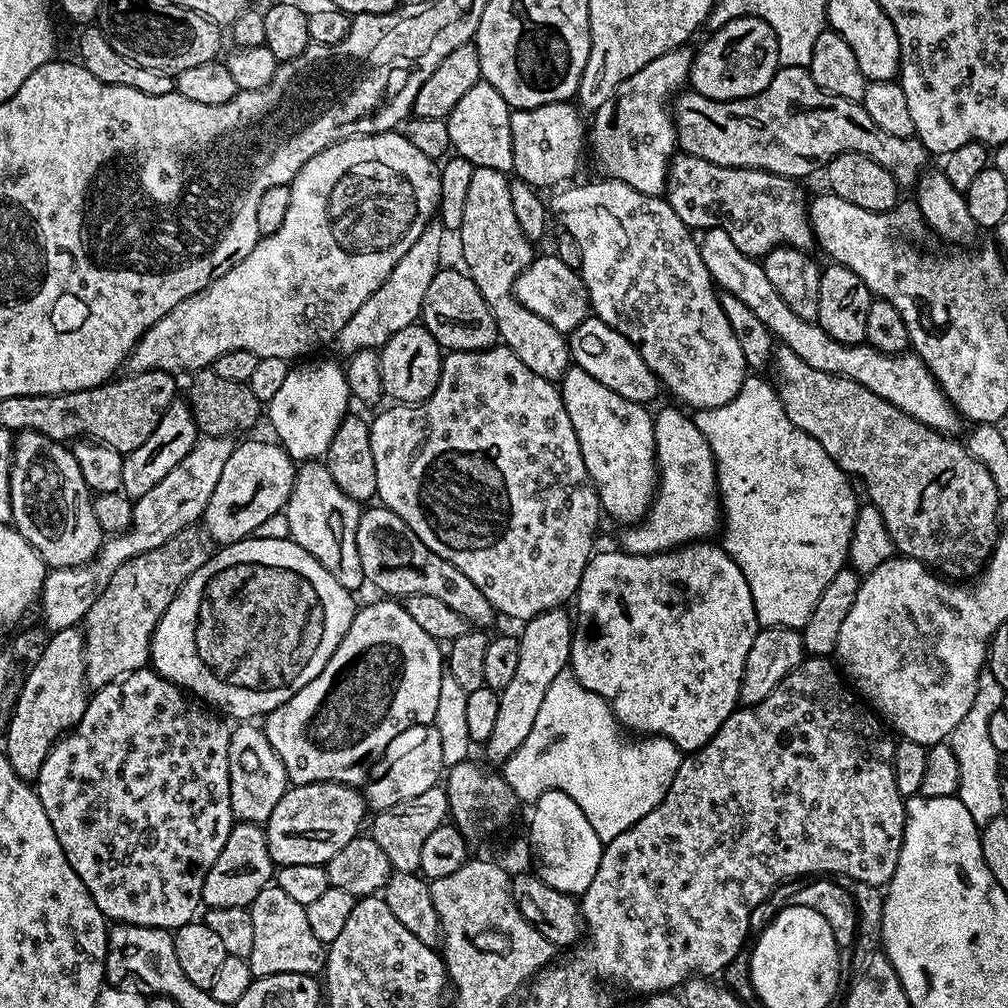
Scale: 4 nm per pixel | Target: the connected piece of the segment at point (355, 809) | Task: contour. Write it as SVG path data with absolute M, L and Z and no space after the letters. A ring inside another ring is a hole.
M337 780L289 787L270 814L264 837L273 865L326 865L346 842L361 835L360 823L366 813L365 797L359 787L340 784Z

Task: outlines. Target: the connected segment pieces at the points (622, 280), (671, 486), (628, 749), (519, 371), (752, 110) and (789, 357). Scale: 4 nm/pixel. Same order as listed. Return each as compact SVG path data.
M620 180L597 181L570 190L561 189L562 192L548 202L555 221L557 218L563 231L574 235L581 247L579 269L587 286L589 307L639 350L643 361L660 378L665 391L680 400L681 405L700 411L732 401L744 385L748 367L691 229L678 218L667 199L639 194Z
M664 408L655 413L654 442L656 443L656 470L658 487L656 498L643 520L625 527L623 551L633 552L635 556L655 556L658 552L671 552L683 548L693 542L704 542L717 535L722 524L722 509L720 506L720 489L716 482L716 459L702 434L698 430L695 419L691 415L683 416L681 409Z
M565 670L550 682L550 690L546 690L546 698L542 706L538 706L538 718L534 718L534 730L526 737L526 742L518 746L518 750L503 761L502 775L504 780L514 790L517 801L534 802L543 792L556 788L565 792L586 814L590 826L598 834L601 842L618 838L634 822L638 822L658 802L662 802L664 795L670 790L670 782L674 782L674 774L678 774L678 766L682 759L679 748L675 748L665 736L649 735L647 738L628 738L623 740L616 733L618 721L612 715L612 708L608 701L598 694L586 690L577 682L571 671Z
M503 346L483 348L480 352L449 351L442 362L440 381L434 394L422 404L411 406L392 406L385 412L380 412L370 420L370 448L374 450L374 470L378 474L376 496L383 507L389 508L434 554L446 558L490 602L490 606L497 613L509 616L512 620L527 622L533 620L551 608L558 608L575 597L580 589L582 574L586 570L588 561L594 555L592 543L596 540L596 527L600 524L602 509L600 495L596 492L594 482L586 470L586 462L582 458L582 450L578 446L578 438L574 434L574 426L570 422L570 414L566 414L566 406L560 397L560 389L555 383L530 370L530 366L522 366L522 362L510 349Z
M777 68L774 78L769 84L758 94L747 96L741 100L711 100L702 94L698 94L695 90L684 90L675 97L674 119L676 121L676 142L677 145L687 155L697 156L698 158L706 158L706 162L714 162L718 166L730 166L731 168L761 168L767 172L773 172L779 176L790 176L793 178L801 178L800 176L808 176L811 172L823 169L838 154L846 154L847 152L857 152L858 154L866 154L866 158L870 158L874 162L878 162L878 166L882 166L882 170L890 170L890 174L900 185L901 189L908 190L913 187L918 179L924 175L929 167L928 159L930 153L925 148L924 143L917 140L915 135L910 137L898 137L897 135L888 134L886 130L882 130L874 119L870 118L870 114L864 109L863 103L847 100L846 98L838 98L834 94L830 94L826 90L822 90L822 86L818 86L818 82L814 82L814 78L808 73L807 68Z
M788 347L775 349L774 368L775 364L775 383L790 422L818 441L822 450L826 450L849 477L864 479L867 499L882 514L893 549L901 557L922 562L952 582L979 577L984 565L994 555L995 548L992 547L996 544L996 524L1000 520L1002 499L983 462L975 460L961 441L959 444L959 439L923 425L848 376L824 373L808 366Z

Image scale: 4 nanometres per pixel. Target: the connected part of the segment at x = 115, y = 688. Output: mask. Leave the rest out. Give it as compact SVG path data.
M147 667L139 668L129 676L121 676L112 684L102 686L91 693L81 721L67 734L60 736L46 754L41 769L38 770L34 787L42 802L42 810L46 810L46 818L50 818L50 826L54 826L54 834L74 874L82 878L98 910L109 921L116 924L175 930L197 919L196 907L199 909L202 904L200 895L202 886L206 882L206 874L210 866L218 862L218 854L222 854L222 846L226 846L226 838L234 823L231 812L230 762L227 760L230 752L230 728L229 725L223 724L225 721L219 715L216 717L211 714L216 715L207 707L197 703L195 699L189 698L183 688L171 684L169 680L163 680L155 670L149 670Z

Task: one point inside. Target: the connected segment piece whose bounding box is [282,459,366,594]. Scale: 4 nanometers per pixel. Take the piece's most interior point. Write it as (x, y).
(321, 519)

